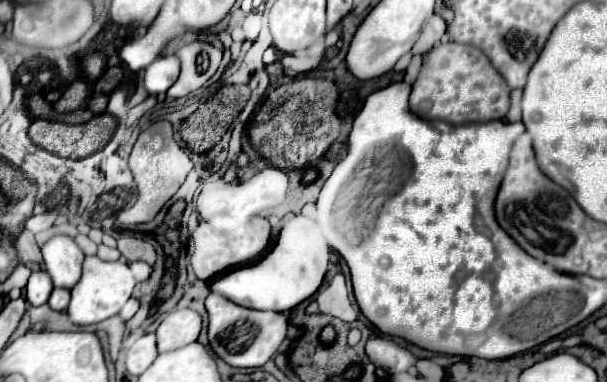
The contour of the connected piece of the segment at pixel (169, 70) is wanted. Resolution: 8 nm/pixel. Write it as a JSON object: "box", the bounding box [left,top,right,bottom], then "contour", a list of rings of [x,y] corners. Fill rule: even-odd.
{"box":[144,55,180,95],"contour":[[[176,55],[158,57],[152,65],[146,67],[146,77],[144,77],[146,91],[150,95],[166,93],[178,79],[178,73],[180,73],[180,65],[178,65]]]}

